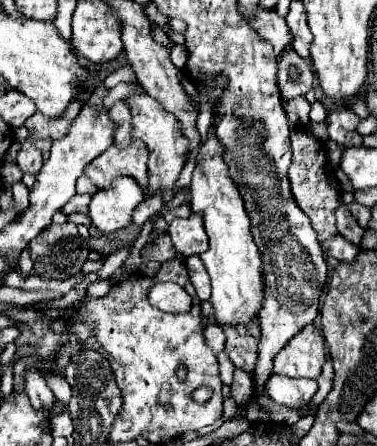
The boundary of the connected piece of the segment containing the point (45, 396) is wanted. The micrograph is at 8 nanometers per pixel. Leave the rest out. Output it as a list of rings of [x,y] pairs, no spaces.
[[[28,368],[24,380],[26,380],[24,390],[26,390],[28,398],[30,398],[30,404],[34,408],[46,408],[50,412],[50,406],[54,402],[54,394],[48,388],[48,384],[44,382],[44,378],[34,368]]]

